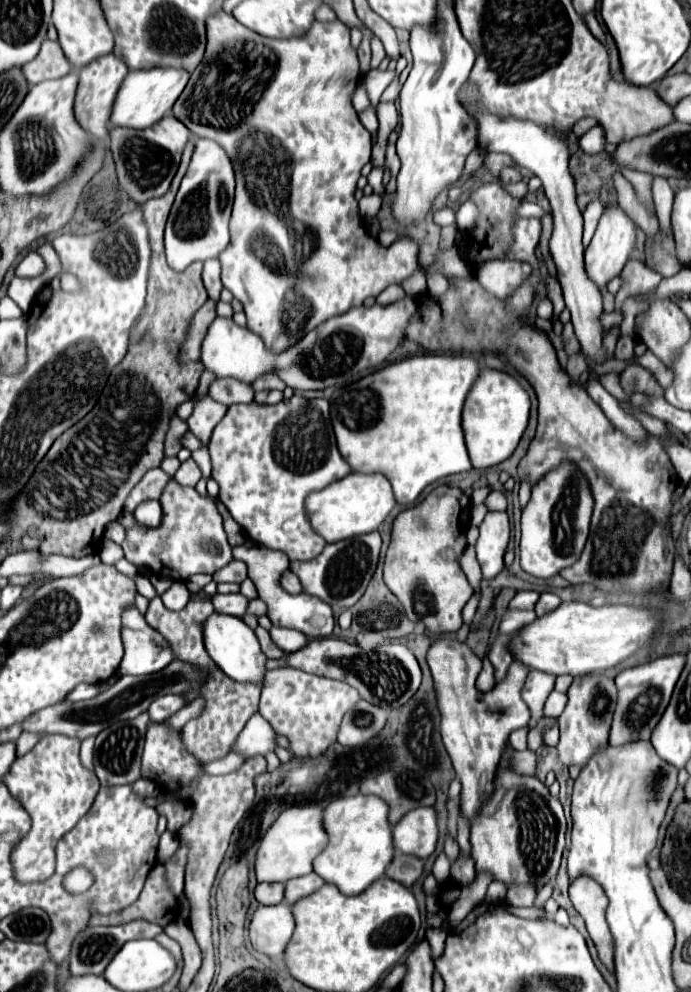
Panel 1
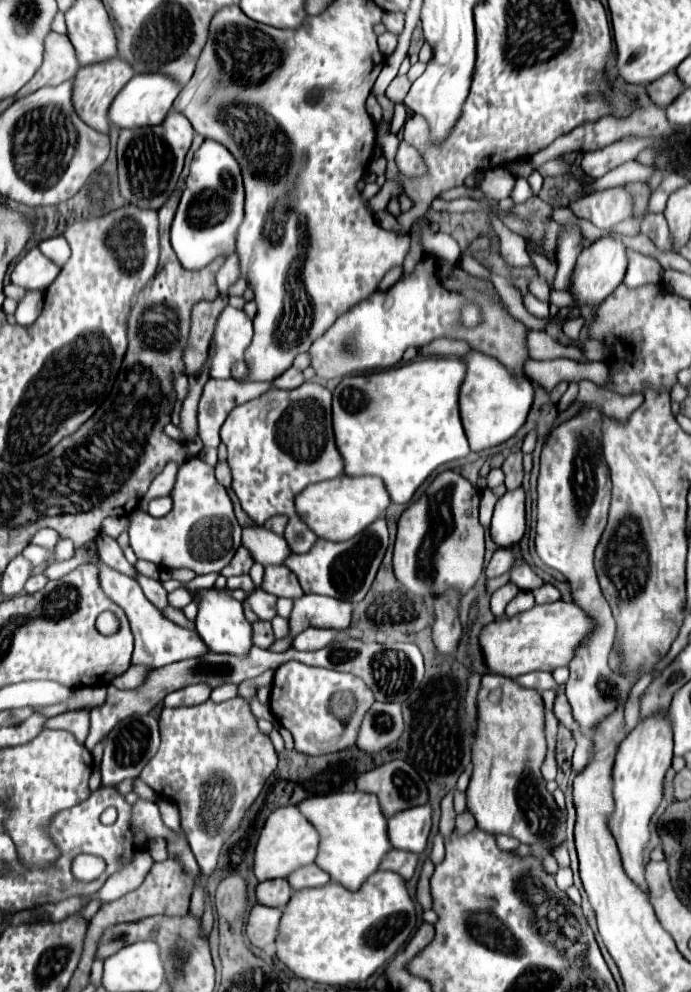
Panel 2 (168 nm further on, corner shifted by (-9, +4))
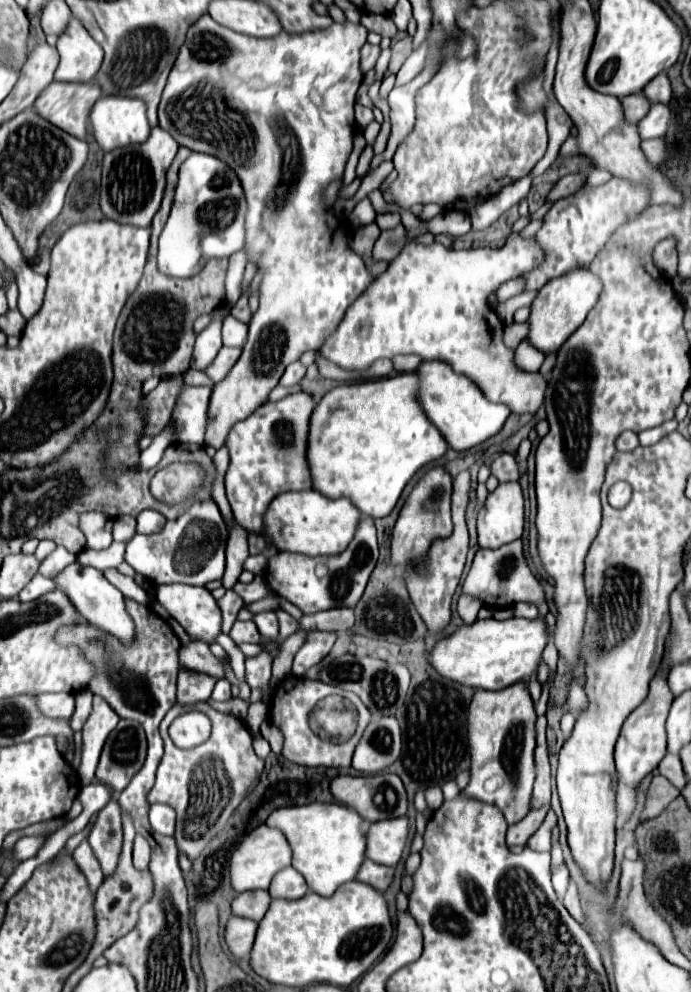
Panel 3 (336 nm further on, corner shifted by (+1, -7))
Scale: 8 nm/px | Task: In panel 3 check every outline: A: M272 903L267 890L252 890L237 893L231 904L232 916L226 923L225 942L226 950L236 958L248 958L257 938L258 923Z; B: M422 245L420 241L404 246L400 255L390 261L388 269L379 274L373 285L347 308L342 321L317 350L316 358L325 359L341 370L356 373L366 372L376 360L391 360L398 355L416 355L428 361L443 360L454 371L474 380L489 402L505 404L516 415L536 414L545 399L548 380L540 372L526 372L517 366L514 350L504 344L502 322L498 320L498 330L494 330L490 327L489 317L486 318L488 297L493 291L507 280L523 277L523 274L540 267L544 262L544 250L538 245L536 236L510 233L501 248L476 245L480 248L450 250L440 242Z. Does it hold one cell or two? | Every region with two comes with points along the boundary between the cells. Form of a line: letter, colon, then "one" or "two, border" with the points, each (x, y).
A: two, border (232, 915), (248, 917), (258, 922)
B: one

